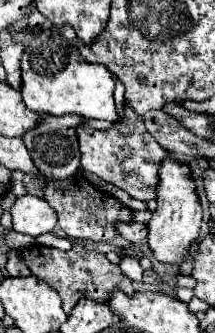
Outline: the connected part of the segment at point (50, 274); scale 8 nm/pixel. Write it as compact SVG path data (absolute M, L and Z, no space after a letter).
M74 243L70 251L58 251L52 247L42 247L42 245L32 245L20 251L20 257L28 265L34 277L46 281L62 299L62 307L66 315L74 309L80 297L88 297L100 303L108 303L110 295L114 289L124 291L126 295L134 295L134 285L132 281L120 271L118 265L110 263L104 253L98 251L84 251L82 243Z

